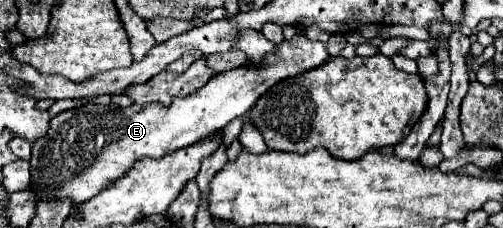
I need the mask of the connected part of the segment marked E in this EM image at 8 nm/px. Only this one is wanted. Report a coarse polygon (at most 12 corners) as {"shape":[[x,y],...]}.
{"shape":[[296,35],[234,69],[162,105],[88,103],[32,145],[38,199],[90,201],[142,157],[246,115],[326,63]]}

